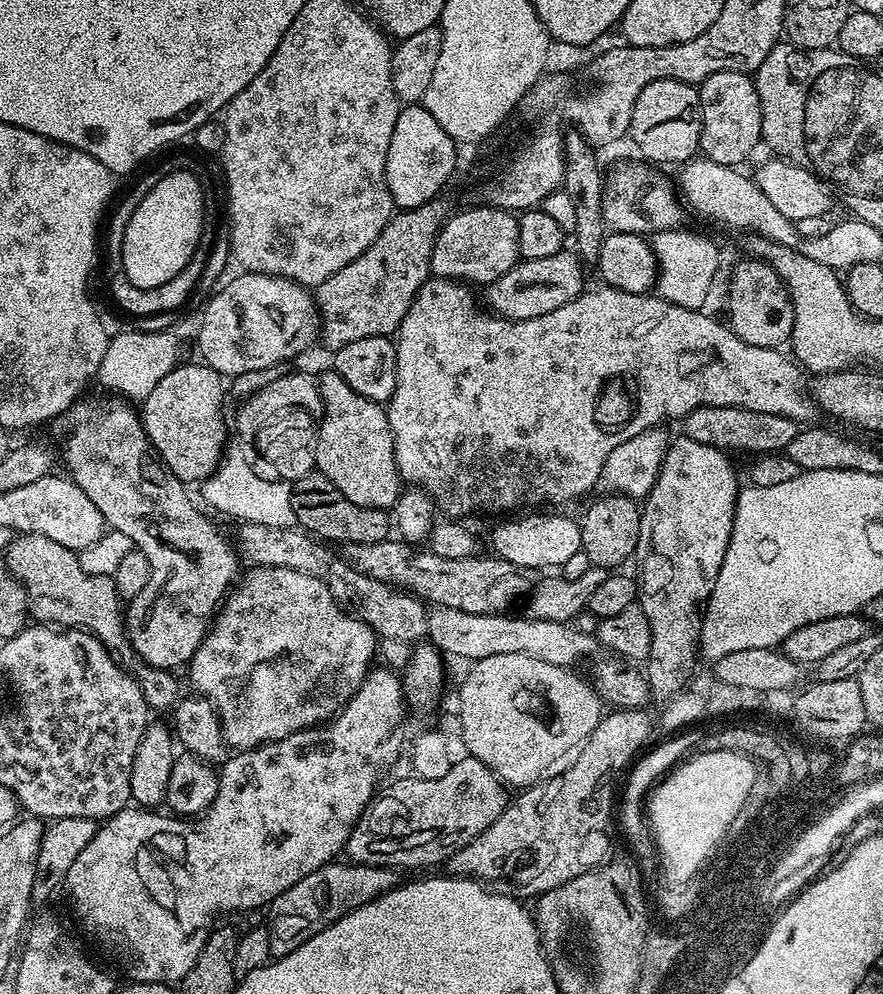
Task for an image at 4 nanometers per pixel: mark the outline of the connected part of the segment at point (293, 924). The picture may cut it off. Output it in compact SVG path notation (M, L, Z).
M333 862L314 870L314 874L306 874L302 882L294 882L290 890L278 894L278 898L267 905L266 927L269 932L269 950L273 957L279 958L298 950L298 946L314 938L314 934L326 930L346 914L358 910L358 906L366 906L366 902L397 887L398 872L395 868L340 863Z

